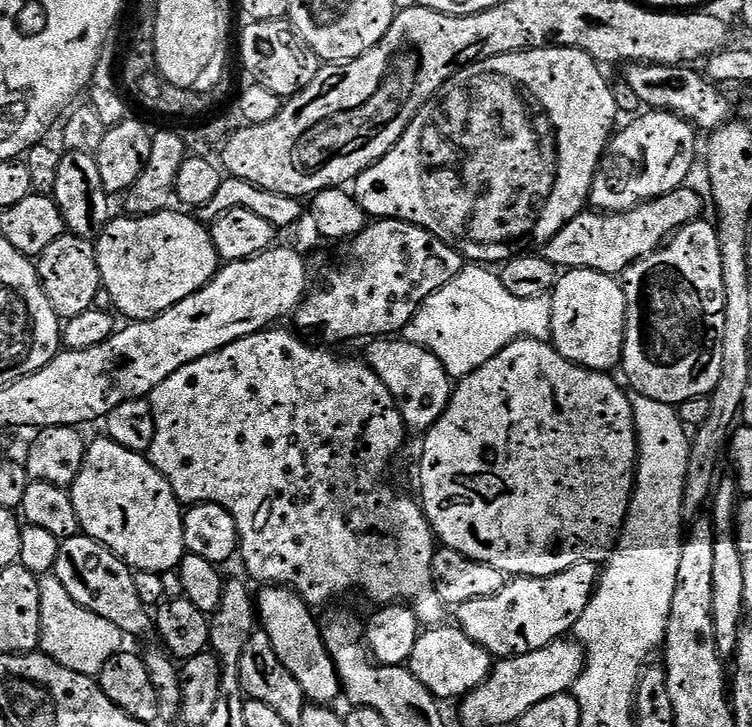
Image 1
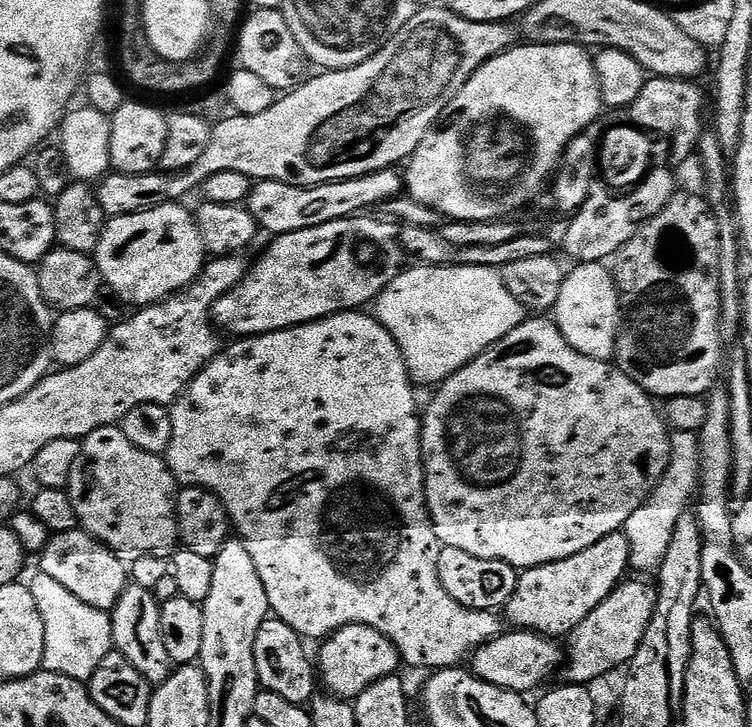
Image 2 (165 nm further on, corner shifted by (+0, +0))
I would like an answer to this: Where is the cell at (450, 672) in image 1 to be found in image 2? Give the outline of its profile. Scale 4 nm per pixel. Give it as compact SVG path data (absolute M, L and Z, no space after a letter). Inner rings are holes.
M504 630L490 642L476 649L470 657L470 671L490 686L505 688L511 692L529 694L539 684L547 685L552 675L561 671L566 652L551 636L527 630Z

